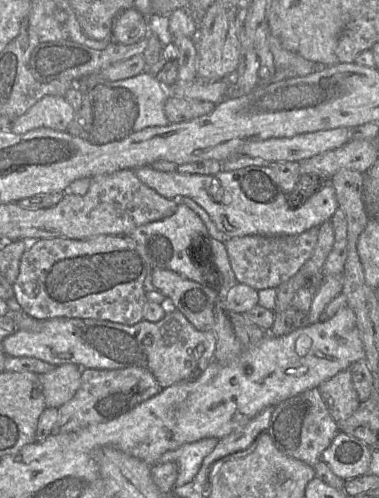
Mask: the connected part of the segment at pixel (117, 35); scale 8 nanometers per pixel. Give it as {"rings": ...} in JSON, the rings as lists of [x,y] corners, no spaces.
{"rings":[[[134,7],[123,10],[113,21],[112,37],[115,43],[135,44],[148,35],[147,18]]]}

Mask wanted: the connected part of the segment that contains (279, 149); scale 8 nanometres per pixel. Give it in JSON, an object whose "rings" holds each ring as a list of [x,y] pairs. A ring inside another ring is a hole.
{"rings":[[[340,127],[303,133],[293,137],[250,142],[242,147],[240,155],[262,158],[268,163],[300,162],[340,148],[349,141],[350,129]]]}

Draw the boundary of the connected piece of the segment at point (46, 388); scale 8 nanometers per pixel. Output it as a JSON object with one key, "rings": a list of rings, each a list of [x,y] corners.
{"rings":[[[62,364],[39,375],[46,407],[59,408],[72,399],[81,384],[81,370],[75,364]]]}

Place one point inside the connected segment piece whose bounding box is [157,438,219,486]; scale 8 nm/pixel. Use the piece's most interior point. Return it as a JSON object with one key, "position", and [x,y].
{"position":[188,457]}

